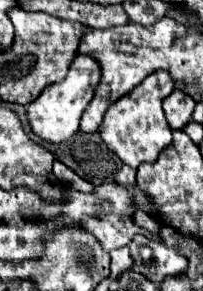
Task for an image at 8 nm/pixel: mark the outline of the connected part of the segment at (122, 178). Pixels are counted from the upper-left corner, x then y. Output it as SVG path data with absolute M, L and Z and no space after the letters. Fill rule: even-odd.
M122 166L122 170L116 176L116 184L122 186L134 186L136 184L136 170L130 166Z

